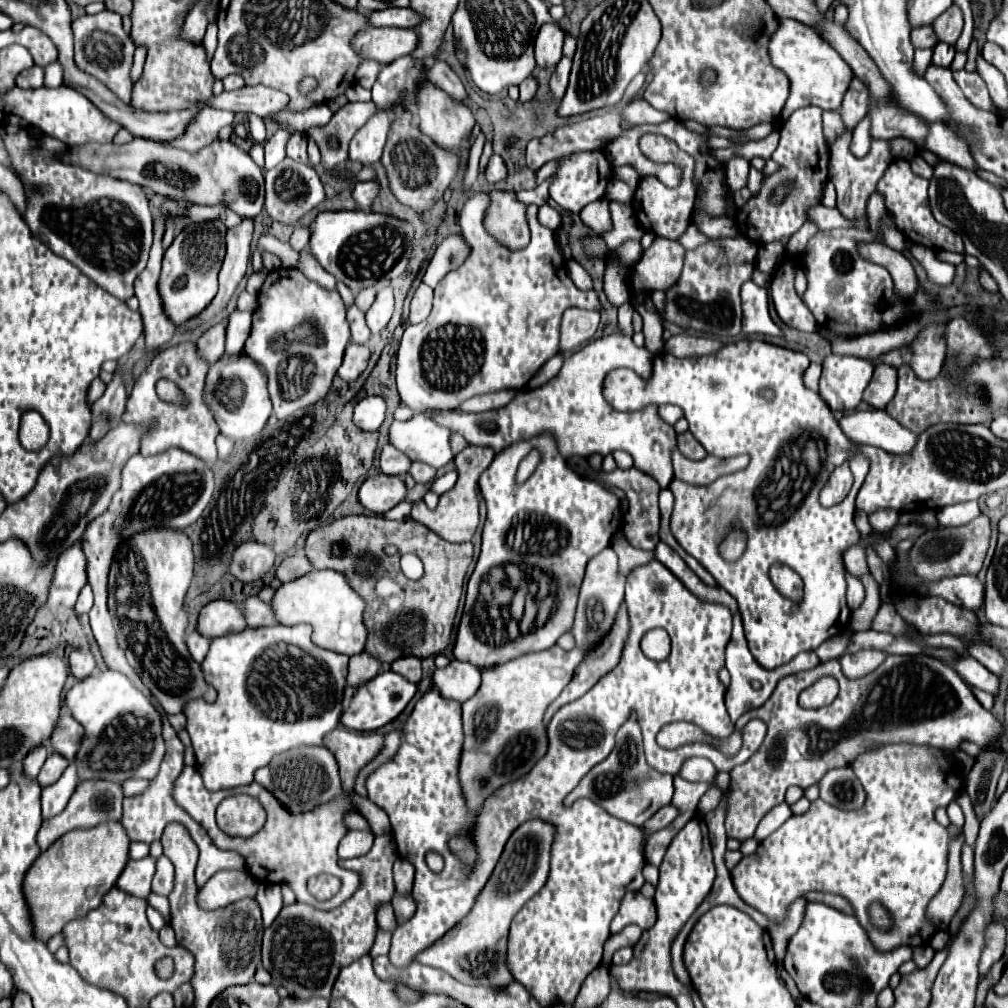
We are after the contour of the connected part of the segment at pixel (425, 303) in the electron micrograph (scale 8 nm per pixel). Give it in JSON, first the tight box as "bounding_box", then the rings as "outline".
{"bounding_box":[409,283,433,323],"outline":[[[421,283],[411,299],[411,315],[409,315],[409,323],[419,323],[423,321],[429,313],[431,313],[431,305],[433,305],[433,289],[427,287],[425,283]]]}

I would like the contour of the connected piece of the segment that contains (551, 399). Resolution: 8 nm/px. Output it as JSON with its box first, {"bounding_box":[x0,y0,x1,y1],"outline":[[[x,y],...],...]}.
{"bounding_box":[433,335,677,489],"outline":[[[607,335],[587,343],[583,349],[569,355],[561,371],[551,381],[537,389],[517,393],[511,403],[497,411],[465,413],[455,409],[435,413],[433,419],[449,431],[463,435],[469,445],[491,447],[495,453],[501,453],[509,445],[533,439],[541,433],[553,435],[563,457],[589,457],[591,453],[609,455],[613,451],[627,451],[635,459],[635,467],[639,471],[653,477],[661,489],[667,489],[673,481],[671,453],[677,445],[677,433],[659,417],[655,405],[627,413],[615,411],[611,405],[607,405],[601,393],[603,379],[611,369],[617,367],[633,369],[635,373],[639,373],[639,377],[649,379],[653,353],[649,353],[645,347],[637,347],[631,337]]]}

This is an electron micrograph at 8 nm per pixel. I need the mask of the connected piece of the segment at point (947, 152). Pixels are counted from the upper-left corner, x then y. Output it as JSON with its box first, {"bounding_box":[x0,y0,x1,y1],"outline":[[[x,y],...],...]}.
{"bounding_box":[927,123,975,169],"outline":[[[933,123],[927,135],[927,151],[955,163],[964,169],[975,169],[975,161],[968,146],[951,127],[943,123]]]}

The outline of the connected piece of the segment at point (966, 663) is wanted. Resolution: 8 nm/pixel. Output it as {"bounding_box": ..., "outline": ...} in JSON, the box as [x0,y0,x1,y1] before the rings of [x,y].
{"bounding_box":[955,657,999,693],"outline":[[[963,657],[959,659],[955,665],[955,671],[971,685],[971,687],[979,687],[979,689],[985,689],[989,693],[997,693],[997,687],[999,687],[999,681],[995,675],[991,675],[985,667],[981,667],[973,657]]]}

